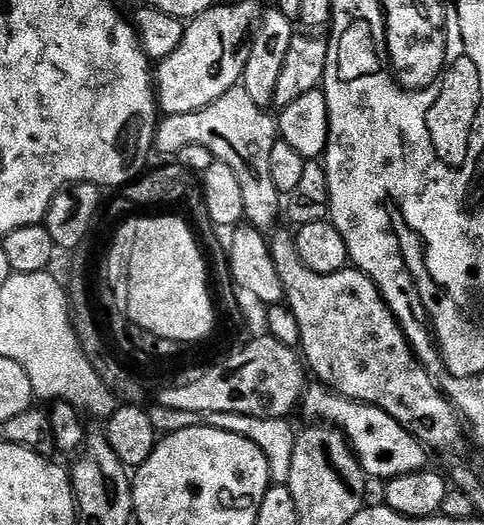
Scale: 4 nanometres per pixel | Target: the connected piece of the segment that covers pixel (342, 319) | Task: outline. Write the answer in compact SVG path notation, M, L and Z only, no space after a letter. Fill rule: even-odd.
M281 230L273 235L275 238L269 239L270 251L276 264L276 272L280 272L280 284L286 293L285 305L296 316L296 324L300 324L300 354L309 373L313 377L315 374L318 377L315 379L334 393L350 398L353 402L363 402L380 408L402 426L416 428L418 441L431 451L460 449L462 430L464 434L463 419L445 394L438 389L426 367L418 361L415 347L410 345L406 333L402 331L402 325L386 306L386 301L378 291L378 285L357 268L347 268L331 274L312 272L300 260L295 235L291 231L289 234L288 231Z

